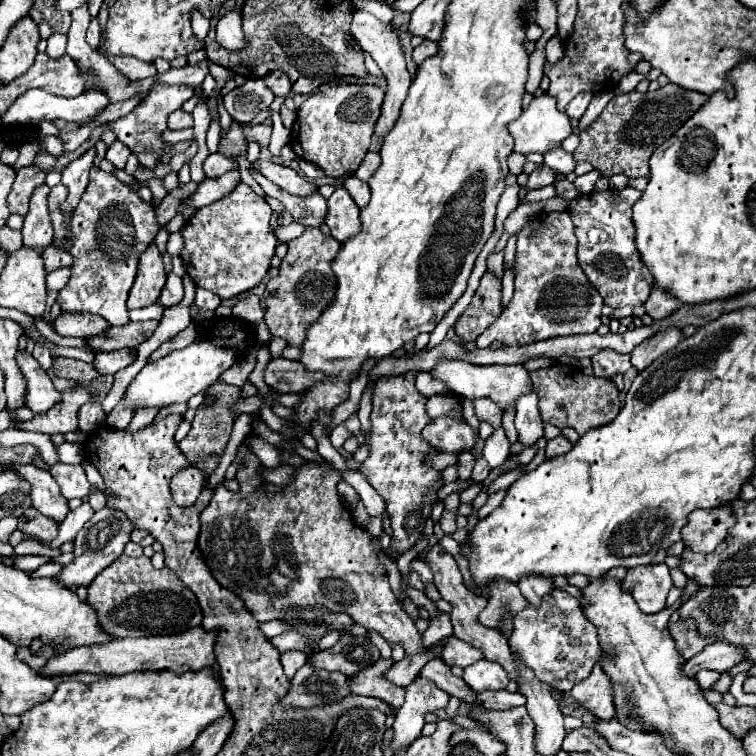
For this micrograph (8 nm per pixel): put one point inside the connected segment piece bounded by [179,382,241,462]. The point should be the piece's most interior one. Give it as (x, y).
(211, 429)

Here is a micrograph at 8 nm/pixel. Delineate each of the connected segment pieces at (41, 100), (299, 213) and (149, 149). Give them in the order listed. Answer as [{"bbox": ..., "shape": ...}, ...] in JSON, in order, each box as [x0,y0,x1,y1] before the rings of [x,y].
[{"bbox":[1,90,109,124],"shape":[[[29,90],[23,96],[19,96],[19,100],[15,100],[15,104],[5,112],[1,124],[39,124],[41,120],[55,120],[61,118],[65,122],[75,122],[75,124],[83,124],[93,120],[99,112],[103,112],[109,104],[109,98],[103,90],[85,90],[81,96],[75,98],[61,98],[43,90]]]},{"bbox":[251,170,327,226],"shape":[[[251,170],[251,174],[261,184],[261,188],[265,190],[267,196],[277,198],[291,212],[291,216],[293,216],[295,222],[299,222],[303,226],[321,226],[325,222],[327,200],[319,192],[313,192],[309,196],[293,196],[293,194],[283,192],[273,182],[269,182],[265,176],[259,176],[253,170]]]},{"bbox":[105,82,195,170],"shape":[[[157,82],[151,88],[151,92],[147,94],[147,100],[143,100],[143,104],[139,104],[127,116],[123,116],[123,118],[119,118],[115,122],[109,122],[105,126],[109,126],[115,132],[117,140],[121,140],[123,144],[127,144],[129,150],[137,154],[139,162],[145,168],[153,170],[157,166],[161,154],[163,154],[163,148],[165,148],[165,142],[161,140],[161,132],[167,128],[167,116],[171,112],[179,110],[183,106],[183,102],[187,102],[193,96],[193,92],[195,90],[191,86],[167,86],[167,84]]]}]

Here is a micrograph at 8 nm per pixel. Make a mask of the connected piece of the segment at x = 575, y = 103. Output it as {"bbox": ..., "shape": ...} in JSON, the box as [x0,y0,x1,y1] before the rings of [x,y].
{"bbox":[567,92,591,120],"shape":[[[583,92],[583,94],[577,94],[569,104],[567,104],[567,114],[571,116],[571,118],[575,118],[575,120],[579,120],[583,114],[585,114],[585,110],[587,110],[587,106],[589,106],[589,102],[591,102],[591,94],[589,92]]]}

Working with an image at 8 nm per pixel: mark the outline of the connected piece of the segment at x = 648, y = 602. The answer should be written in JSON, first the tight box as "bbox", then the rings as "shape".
{"bbox":[623,564,673,614],"shape":[[[649,564],[631,568],[623,580],[623,588],[633,594],[645,614],[655,614],[665,608],[665,598],[673,588],[673,580],[665,564]]]}

